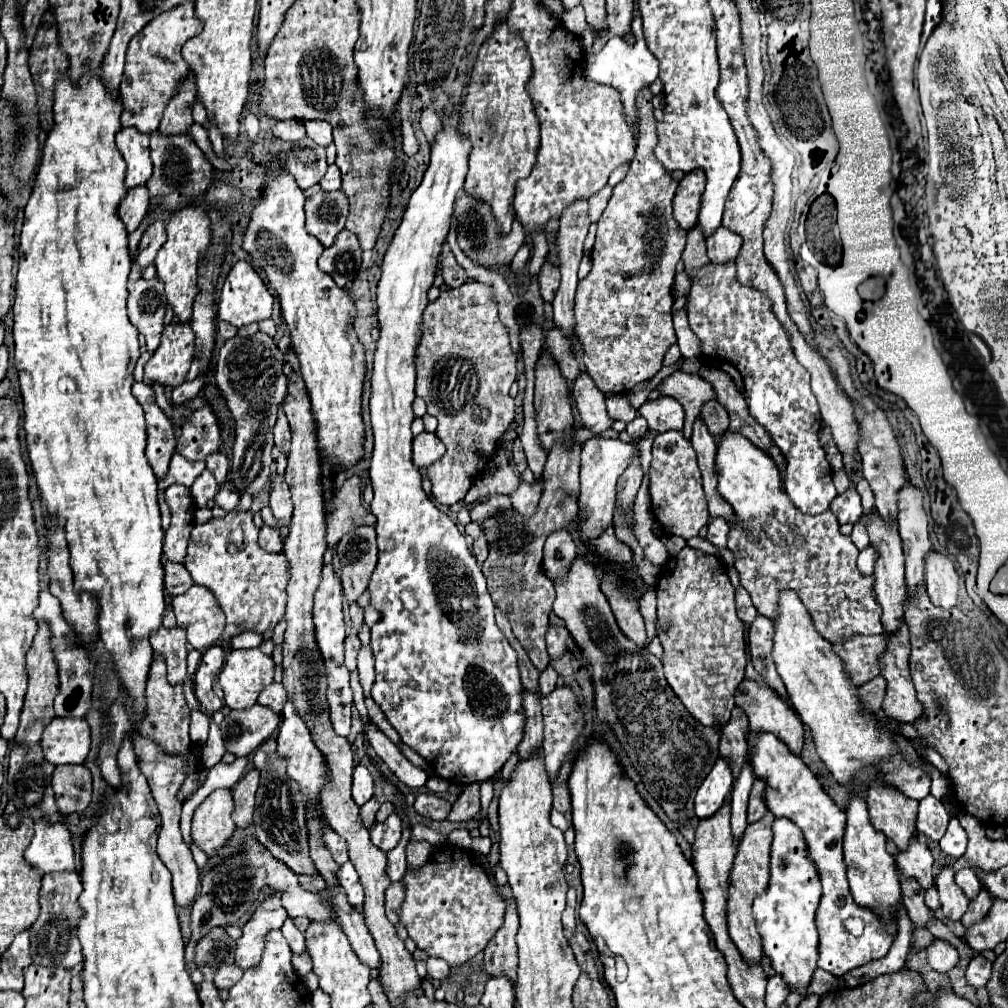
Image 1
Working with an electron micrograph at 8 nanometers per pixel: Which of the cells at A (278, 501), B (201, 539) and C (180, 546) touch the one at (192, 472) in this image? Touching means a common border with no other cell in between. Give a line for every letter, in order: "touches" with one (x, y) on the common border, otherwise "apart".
A: apart
B: apart
C: touches (179, 484)

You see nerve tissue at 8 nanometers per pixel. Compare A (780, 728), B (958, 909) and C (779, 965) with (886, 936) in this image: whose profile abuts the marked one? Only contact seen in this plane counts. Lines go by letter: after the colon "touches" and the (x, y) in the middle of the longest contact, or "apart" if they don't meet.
A: touches (779, 739)
B: apart
C: touches (817, 875)

